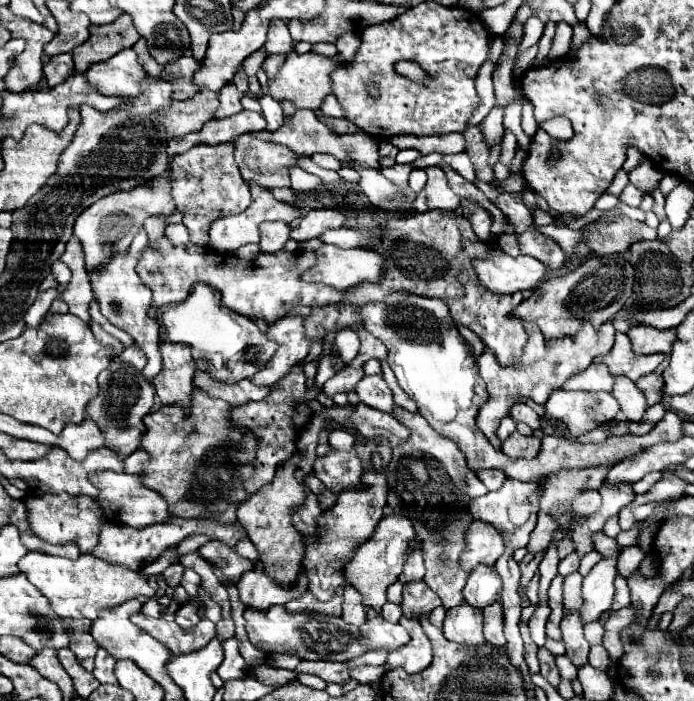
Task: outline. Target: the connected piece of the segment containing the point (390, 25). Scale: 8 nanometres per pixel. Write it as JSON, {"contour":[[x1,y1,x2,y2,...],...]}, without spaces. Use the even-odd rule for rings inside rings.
{"contour":[[423,3,415,9,409,9,401,17,385,21,383,25,369,25,363,29,363,41,355,61,341,63,341,69,331,73,331,85,335,85,335,97,345,109,345,117,353,121,361,131,369,133,375,139,391,139,395,135,445,135,445,133,463,133,467,129,467,119,473,115,479,97,475,93,475,75,487,59,489,49,489,31,485,29,481,15,465,7,445,7,439,3],[413,61,421,65,429,79,425,83,415,83,395,71,395,63],[375,83,379,89,377,97,369,95,367,85]]}

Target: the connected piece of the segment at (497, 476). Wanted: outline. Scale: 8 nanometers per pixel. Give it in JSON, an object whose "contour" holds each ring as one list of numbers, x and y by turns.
{"contour":[[481,469,477,475,479,475,479,479,487,485,489,491,499,489,499,485,503,485,503,481,507,479,505,473,499,473,499,469]]}

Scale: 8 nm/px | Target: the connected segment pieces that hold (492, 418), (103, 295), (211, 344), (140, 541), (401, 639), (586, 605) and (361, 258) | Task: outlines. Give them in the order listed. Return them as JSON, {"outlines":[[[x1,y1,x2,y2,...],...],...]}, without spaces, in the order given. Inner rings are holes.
{"outlines":[[[523,323,523,326,527,333,527,345,525,345,525,353,523,353,523,365,519,369,503,369,503,365,497,363,493,353,483,353,477,359,479,375,487,383,487,391,489,391,489,401,485,405,481,405,479,415,477,415,477,427,487,437,487,441,491,445,495,445,497,449,501,449,501,439,497,439,499,421,509,413,511,403,517,395,527,395,535,403,545,403,547,397,555,389,561,389,561,385,571,375,585,371,595,357,607,355,615,341,615,331,613,331,611,323,605,323,599,329,595,329,591,325,583,325,575,337,563,337,557,341,545,341,541,329,534,323]],[[141,227,139,233,135,235,135,241,133,241,131,249,129,249,129,255,117,255,117,257,113,257,105,267,101,267,95,273,89,273,89,279,91,279,91,287,93,287,93,293,95,293,95,299,97,299,99,307,101,307,101,313,113,325,117,325,119,329,127,331,135,339,135,345,147,357,147,365,143,369,143,375,147,377,147,381,153,381,153,377,163,367,161,365,161,353,159,353,159,325,157,325,155,319,151,319,147,315,147,311,151,307,151,291,143,285,143,281,139,279,139,275,135,271,135,265,139,261,141,251,147,245,147,241,149,241,147,233]],[[193,285,185,301,165,305,159,311,163,339,169,343,187,345,193,351,193,359,205,359,209,363,207,373,223,383,235,383,239,379,253,377,277,349,277,343,269,341,249,317,227,309,221,303,219,291,211,285]],[[171,519,169,523,149,525,147,529,131,529,129,525,103,523,103,531,99,531,99,545,91,553,97,555,99,559,109,561,109,563,127,565,127,569,139,571,147,563,155,561,165,549,169,549,171,545,175,547,179,541,183,541,183,537,189,537,189,535,195,535,195,533,203,533,203,535,207,535,207,537,211,537,215,541,221,541,225,545,235,545,235,541,247,537,247,533,243,531,243,527,239,523,221,525,217,521,199,521,199,519]],[[367,609,367,621,363,623,363,627,359,627,359,633,361,633,359,645,363,645,365,651,371,649,393,651,409,641,407,631,399,623,393,625,385,621,381,613,377,613,375,609]],[[617,556,599,561,583,579,583,609,579,609,583,613,583,625,599,619,611,607,615,595,615,561]],[[321,245,315,255,317,263,303,273,303,279,341,291,361,281,379,281,383,273,383,257,373,249,341,249,335,245]]]}

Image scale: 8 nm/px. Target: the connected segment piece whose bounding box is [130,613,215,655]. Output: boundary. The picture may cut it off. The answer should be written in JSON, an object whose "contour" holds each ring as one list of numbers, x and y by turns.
{"contour":[[142,613,132,615,130,620,142,631,153,635,157,641,161,641,165,647,171,649,173,655,179,653,193,653,201,647,205,647,215,637,215,623,203,617,195,627,189,631,181,629,175,621,167,621,163,617,152,618]]}

